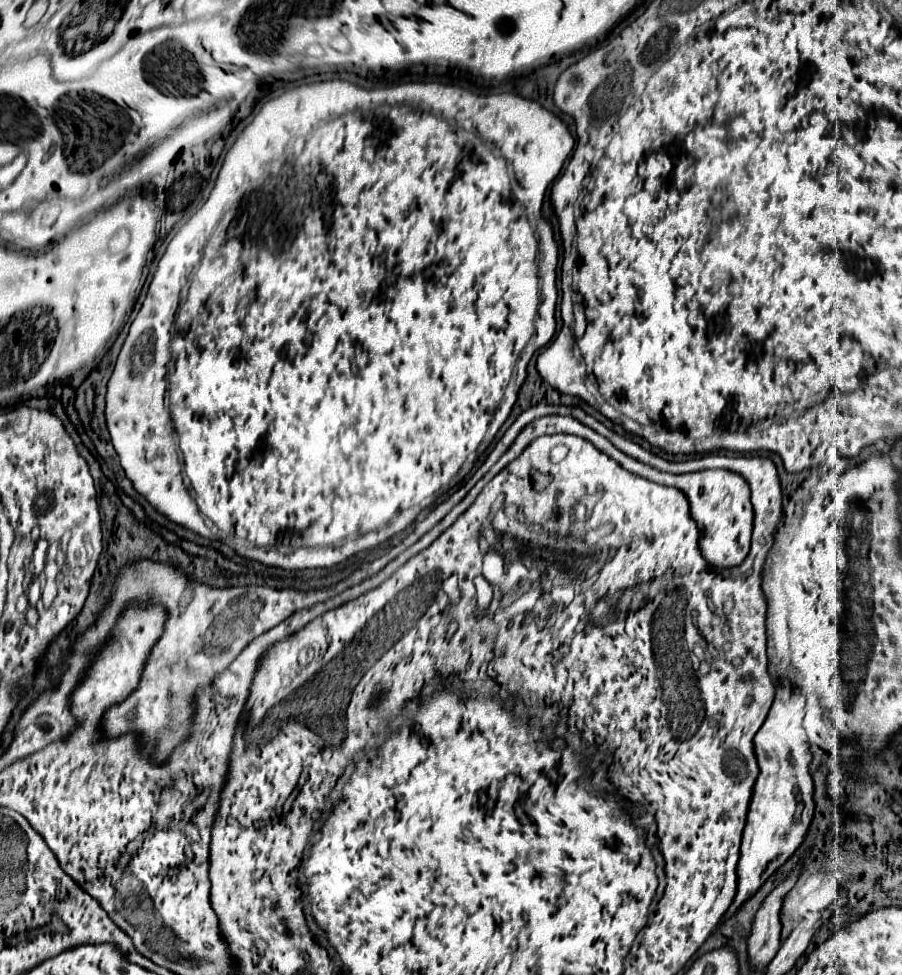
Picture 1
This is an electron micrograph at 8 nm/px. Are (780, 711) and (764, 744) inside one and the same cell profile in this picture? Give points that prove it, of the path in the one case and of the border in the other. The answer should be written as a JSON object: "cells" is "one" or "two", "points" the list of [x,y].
{"cells":"one","points":[[780,731]]}

